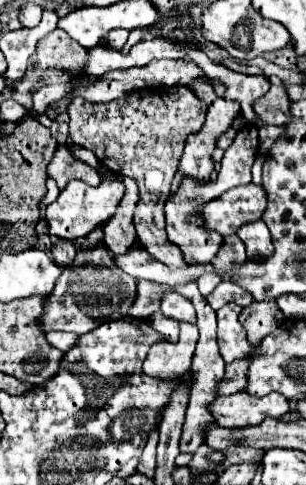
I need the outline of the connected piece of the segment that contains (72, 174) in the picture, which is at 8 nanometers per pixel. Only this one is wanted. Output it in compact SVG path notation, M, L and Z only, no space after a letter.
M65 145L57 147L55 157L49 163L49 177L55 179L59 189L63 189L73 179L81 179L87 185L99 185L101 183L101 175L93 167L89 167L81 161L75 161Z

